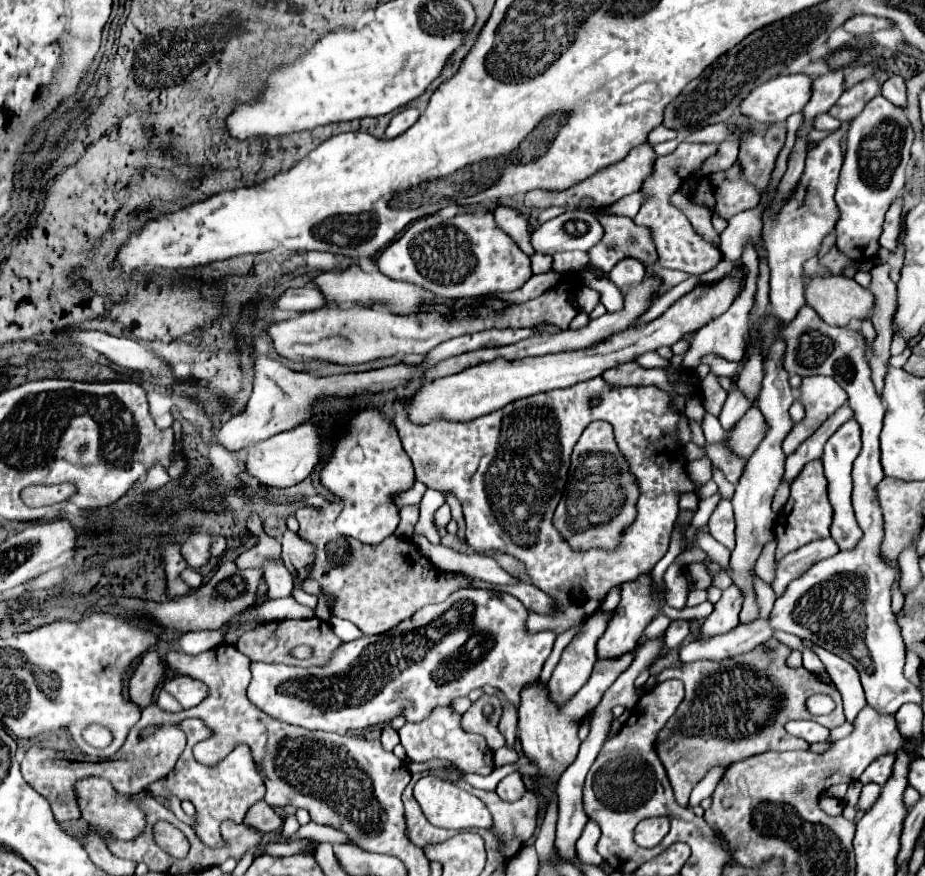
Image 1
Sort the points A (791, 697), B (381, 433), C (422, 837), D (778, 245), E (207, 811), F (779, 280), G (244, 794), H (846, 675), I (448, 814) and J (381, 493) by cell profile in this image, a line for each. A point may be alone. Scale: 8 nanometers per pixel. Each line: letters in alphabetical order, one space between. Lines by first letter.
A
B J
C
D F
E G
H
I

